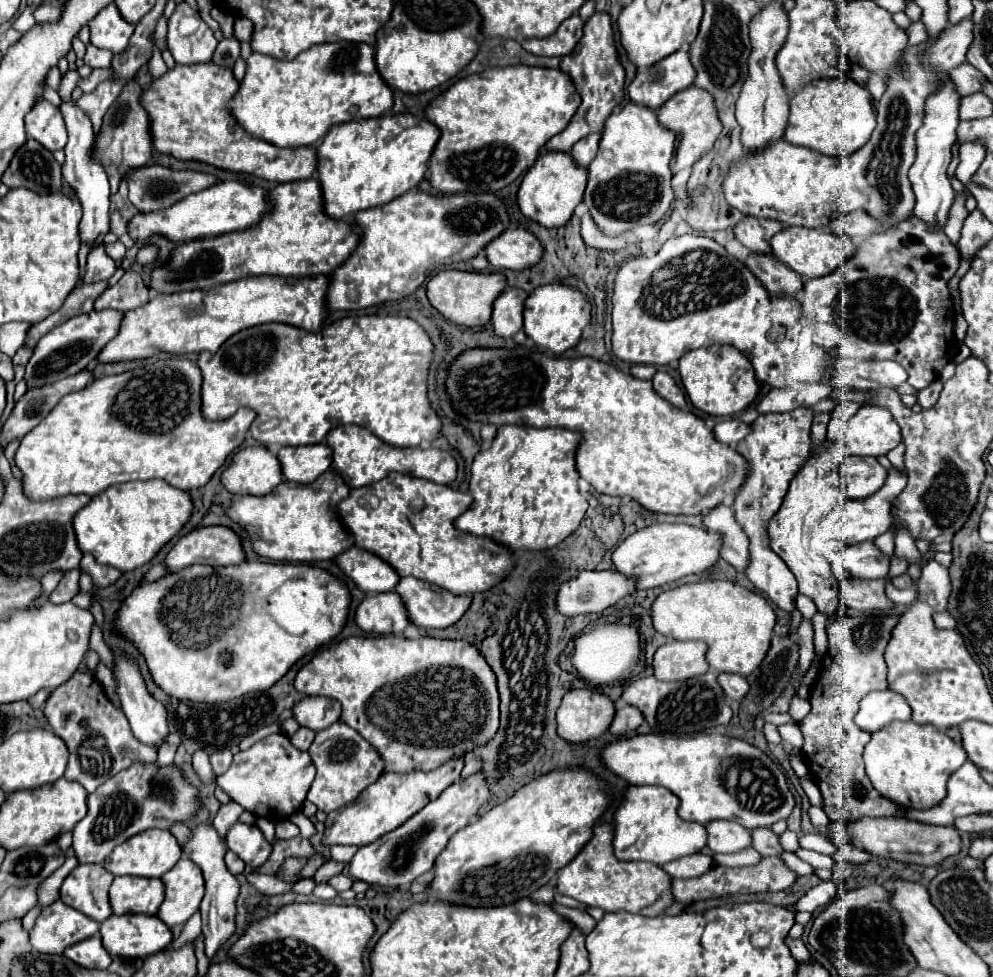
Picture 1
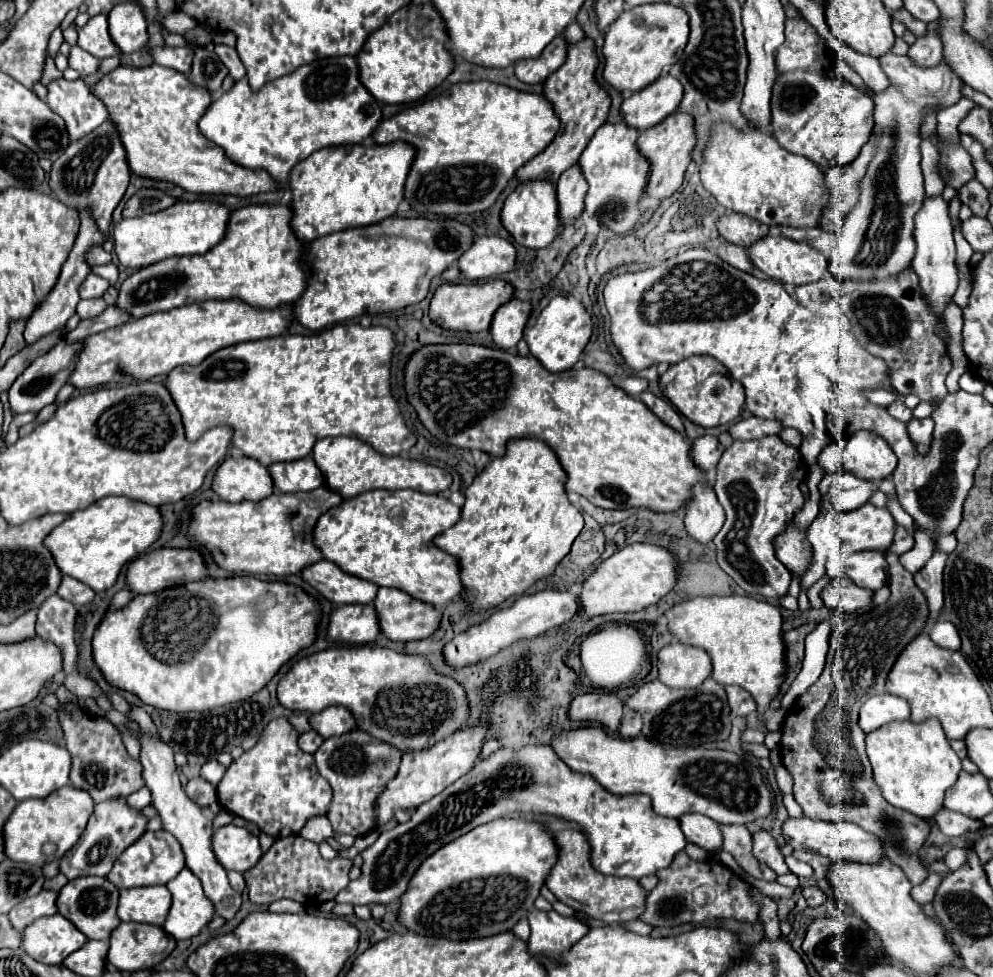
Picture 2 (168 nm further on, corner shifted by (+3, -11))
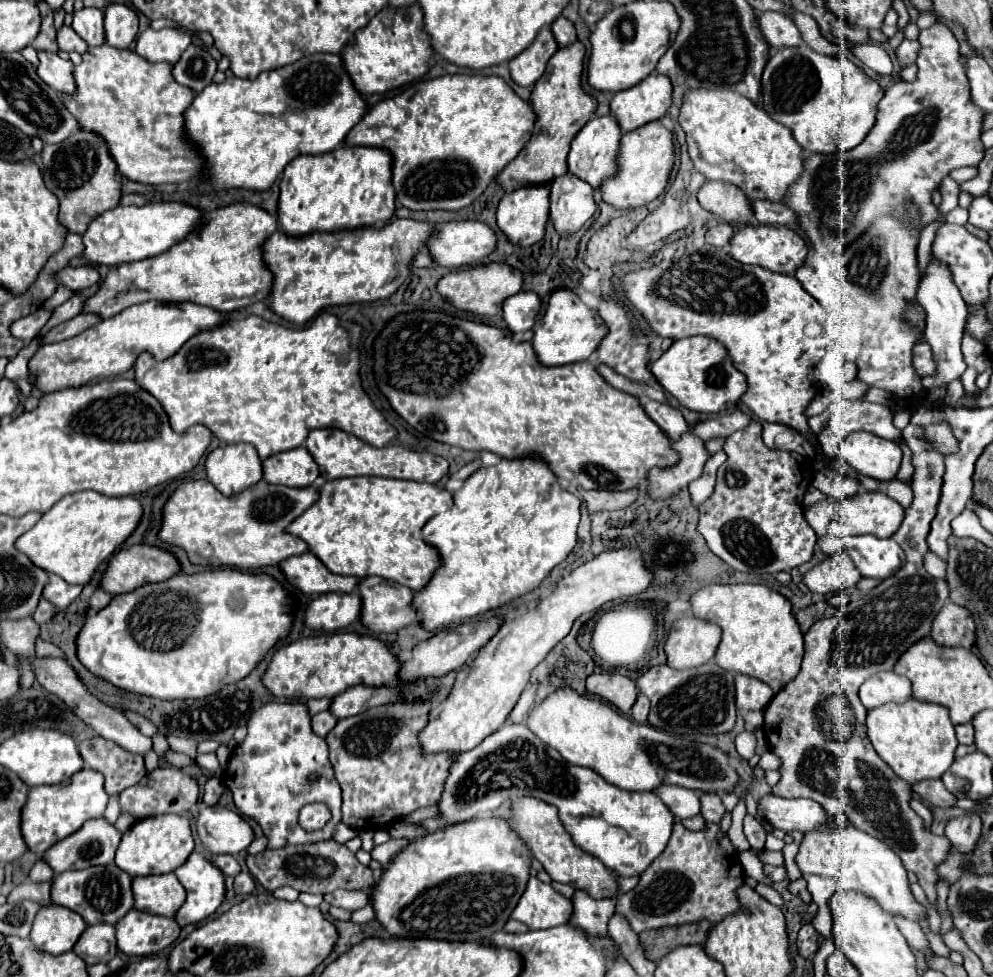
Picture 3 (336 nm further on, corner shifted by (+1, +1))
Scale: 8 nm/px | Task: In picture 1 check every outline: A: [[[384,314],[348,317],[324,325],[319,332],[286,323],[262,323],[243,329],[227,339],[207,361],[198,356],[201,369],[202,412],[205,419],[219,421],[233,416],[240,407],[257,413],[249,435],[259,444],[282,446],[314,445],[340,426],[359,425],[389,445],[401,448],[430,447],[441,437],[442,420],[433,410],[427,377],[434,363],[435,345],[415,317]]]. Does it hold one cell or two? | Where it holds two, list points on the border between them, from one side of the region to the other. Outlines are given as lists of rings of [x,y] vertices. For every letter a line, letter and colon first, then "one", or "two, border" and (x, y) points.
A: one

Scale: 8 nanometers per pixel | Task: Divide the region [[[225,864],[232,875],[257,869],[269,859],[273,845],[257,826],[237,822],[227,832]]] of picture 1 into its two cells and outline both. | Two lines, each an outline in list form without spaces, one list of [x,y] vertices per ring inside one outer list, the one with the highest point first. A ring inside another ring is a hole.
[[[240,822],[227,832],[226,845],[242,859],[247,870],[261,867],[273,851],[273,845],[267,842],[259,827]]]
[[[227,850],[224,861],[227,869],[229,869],[229,872],[234,876],[238,873],[240,874],[248,871],[242,859],[231,850]]]

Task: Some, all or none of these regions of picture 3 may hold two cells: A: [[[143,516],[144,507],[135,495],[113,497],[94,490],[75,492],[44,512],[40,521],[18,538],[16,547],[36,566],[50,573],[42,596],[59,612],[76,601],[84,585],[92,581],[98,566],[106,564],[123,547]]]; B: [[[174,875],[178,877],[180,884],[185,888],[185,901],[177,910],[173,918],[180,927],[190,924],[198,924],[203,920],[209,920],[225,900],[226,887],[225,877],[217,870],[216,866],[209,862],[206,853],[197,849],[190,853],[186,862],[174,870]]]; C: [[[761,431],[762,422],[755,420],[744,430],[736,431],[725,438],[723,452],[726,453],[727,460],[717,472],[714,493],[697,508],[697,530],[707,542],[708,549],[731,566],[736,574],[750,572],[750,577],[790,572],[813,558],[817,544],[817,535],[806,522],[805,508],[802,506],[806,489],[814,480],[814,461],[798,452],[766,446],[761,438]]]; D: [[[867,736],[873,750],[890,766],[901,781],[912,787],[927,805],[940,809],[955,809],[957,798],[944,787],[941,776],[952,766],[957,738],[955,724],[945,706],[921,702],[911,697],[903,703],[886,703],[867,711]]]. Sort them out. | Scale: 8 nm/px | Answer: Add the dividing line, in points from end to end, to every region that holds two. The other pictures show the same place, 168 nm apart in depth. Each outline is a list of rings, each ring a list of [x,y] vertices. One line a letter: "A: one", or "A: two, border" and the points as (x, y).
A: two, border (50, 573), (56, 573), (69, 583), (81, 583), (83, 585)
B: one
C: one
D: two, border (940, 779), (934, 778), (921, 781), (912, 787)

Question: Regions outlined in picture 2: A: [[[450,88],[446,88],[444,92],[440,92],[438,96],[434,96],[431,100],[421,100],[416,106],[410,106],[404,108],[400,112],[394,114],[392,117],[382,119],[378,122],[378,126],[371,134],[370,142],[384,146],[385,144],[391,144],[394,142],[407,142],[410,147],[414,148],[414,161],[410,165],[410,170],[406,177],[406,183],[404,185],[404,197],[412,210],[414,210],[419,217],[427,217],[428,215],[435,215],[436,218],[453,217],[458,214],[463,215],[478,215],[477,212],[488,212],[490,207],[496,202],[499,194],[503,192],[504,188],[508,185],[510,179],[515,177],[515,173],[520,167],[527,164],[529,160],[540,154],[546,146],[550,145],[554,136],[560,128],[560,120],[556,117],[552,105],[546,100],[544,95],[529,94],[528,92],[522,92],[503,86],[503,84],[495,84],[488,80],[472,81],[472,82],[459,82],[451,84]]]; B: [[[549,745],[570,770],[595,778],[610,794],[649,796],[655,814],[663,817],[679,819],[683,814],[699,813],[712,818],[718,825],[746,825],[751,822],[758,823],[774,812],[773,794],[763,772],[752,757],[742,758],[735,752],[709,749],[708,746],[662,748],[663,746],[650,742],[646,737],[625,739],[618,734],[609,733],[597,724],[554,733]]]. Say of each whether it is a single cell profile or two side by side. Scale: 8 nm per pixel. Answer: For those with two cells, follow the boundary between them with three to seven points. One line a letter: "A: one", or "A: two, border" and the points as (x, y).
A: one
B: one

